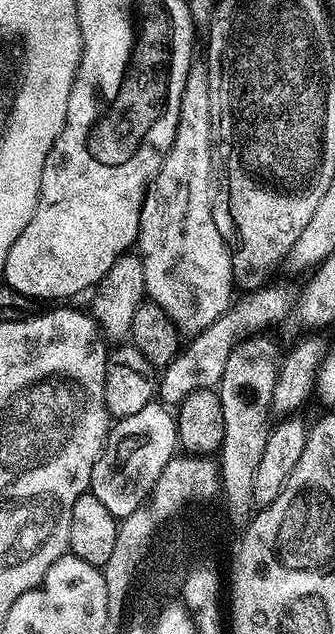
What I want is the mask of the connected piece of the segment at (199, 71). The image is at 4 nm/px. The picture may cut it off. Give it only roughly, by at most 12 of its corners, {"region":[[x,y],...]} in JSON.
{"region":[[193,64],[148,184],[144,292],[181,334],[234,300],[212,214],[210,83]]}

